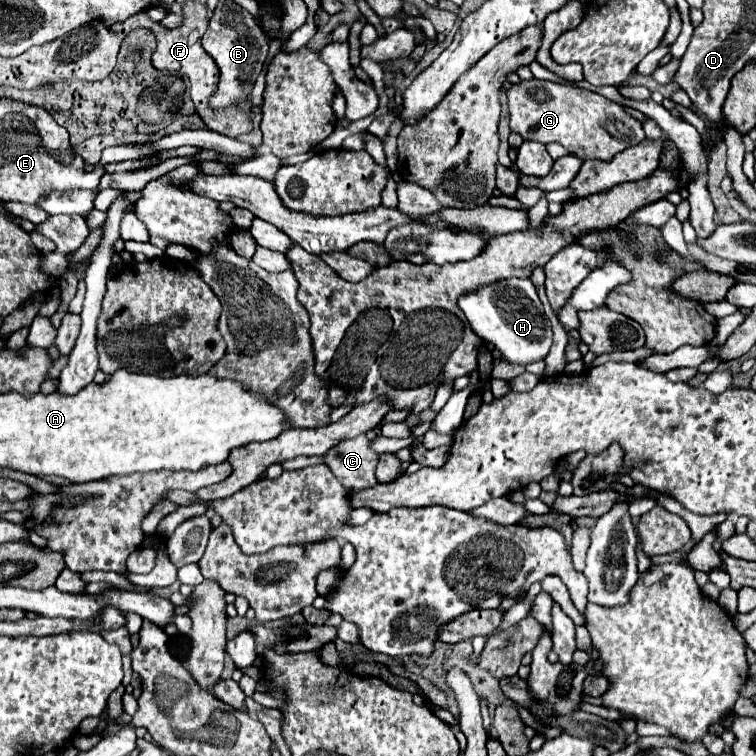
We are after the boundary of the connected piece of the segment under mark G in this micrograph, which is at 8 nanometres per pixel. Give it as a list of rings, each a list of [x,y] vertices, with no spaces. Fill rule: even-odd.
[[[528,80],[506,90],[510,106],[510,126],[524,140],[558,142],[580,160],[612,160],[618,152],[640,144],[646,136],[640,120],[632,118],[624,108],[600,94],[562,86],[548,80]]]

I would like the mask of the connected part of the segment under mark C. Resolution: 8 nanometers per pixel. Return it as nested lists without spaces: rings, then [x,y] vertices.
[[[358,434],[354,438],[340,440],[324,454],[324,464],[348,490],[364,490],[378,484],[374,474],[378,454],[370,448],[370,444],[372,442],[366,434]]]

